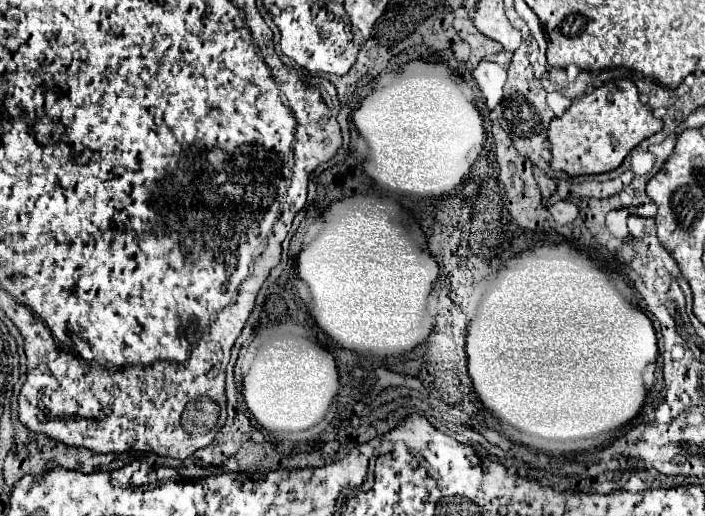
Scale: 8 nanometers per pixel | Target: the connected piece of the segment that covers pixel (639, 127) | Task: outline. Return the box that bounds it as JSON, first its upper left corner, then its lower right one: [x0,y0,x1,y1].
[547,78,663,176]

